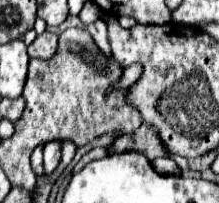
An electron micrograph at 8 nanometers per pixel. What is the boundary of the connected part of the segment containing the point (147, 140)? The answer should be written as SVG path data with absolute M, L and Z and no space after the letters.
M142 123L142 127L136 133L114 139L114 143L110 145L108 151L110 153L136 151L136 153L142 153L148 161L154 161L156 157L170 157L170 151L166 149L158 131L150 123Z

